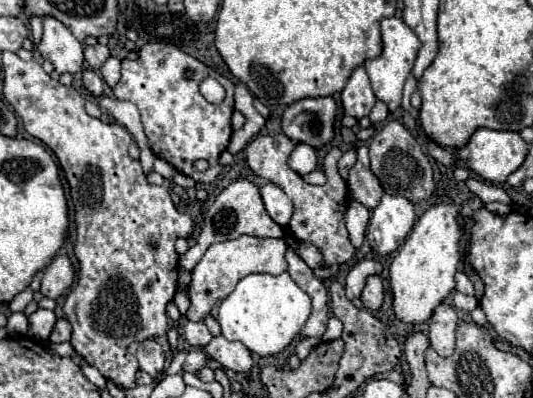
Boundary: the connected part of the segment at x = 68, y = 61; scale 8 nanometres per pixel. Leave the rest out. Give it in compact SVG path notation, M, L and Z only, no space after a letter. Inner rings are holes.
M53 17L43 19L43 39L37 49L43 59L49 59L55 65L59 75L75 75L83 71L83 43L79 43L73 33Z

